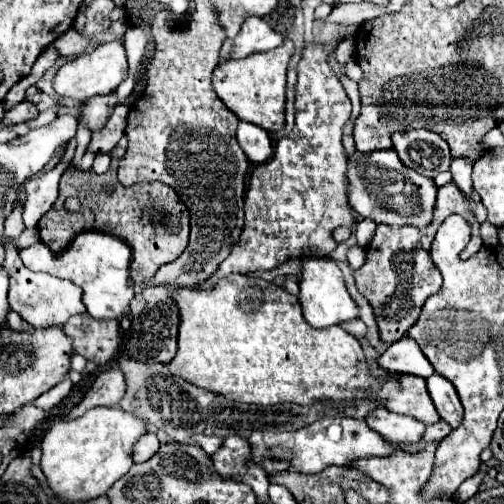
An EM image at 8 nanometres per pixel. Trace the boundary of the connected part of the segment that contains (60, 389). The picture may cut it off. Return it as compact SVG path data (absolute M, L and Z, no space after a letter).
M65 377L65 379L63 379L61 383L57 383L53 389L49 389L49 391L43 393L39 399L35 399L35 405L45 407L45 409L51 409L51 407L55 407L57 403L61 403L61 401L69 395L71 387L73 387L73 383L69 381L69 377Z

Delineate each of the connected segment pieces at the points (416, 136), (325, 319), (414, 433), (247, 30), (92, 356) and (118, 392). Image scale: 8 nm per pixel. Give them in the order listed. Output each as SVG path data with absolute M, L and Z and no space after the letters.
M411 129L393 133L393 149L401 163L419 175L435 177L449 171L451 153L447 141L429 129Z
M319 257L305 259L303 275L299 281L299 301L303 307L305 321L315 329L327 329L327 327L339 325L343 321L359 319L359 307L345 287L341 269L331 259L319 259Z
M385 407L375 409L367 415L367 425L379 433L383 437L383 441L387 441L393 447L405 447L405 445L415 445L423 439L425 433L425 423L413 419L413 417L405 417L405 415L397 415L387 411Z
M249 17L241 25L239 35L233 39L233 59L243 59L257 51L271 51L279 45L283 45L287 37L273 31L261 17Z
M89 313L73 315L63 329L73 339L75 353L99 365L109 363L121 343L119 321L93 319Z
M111 367L107 371L101 371L97 379L93 381L91 389L87 391L87 395L83 397L83 401L69 413L69 419L81 417L85 411L97 405L115 407L125 395L125 385L127 383L125 383L125 375L121 373L121 369Z

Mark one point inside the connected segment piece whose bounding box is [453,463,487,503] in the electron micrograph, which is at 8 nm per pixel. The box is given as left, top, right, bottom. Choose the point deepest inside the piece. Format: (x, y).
(471, 486)

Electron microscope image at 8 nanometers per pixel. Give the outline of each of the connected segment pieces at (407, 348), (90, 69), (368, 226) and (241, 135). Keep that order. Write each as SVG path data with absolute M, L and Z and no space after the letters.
M407 335L389 345L389 349L379 357L379 365L389 373L409 373L425 379L435 373L433 365L423 355L417 341Z
M107 41L97 45L93 51L77 55L75 59L67 61L55 75L53 87L59 95L71 97L77 101L87 101L95 95L109 95L127 79L127 57L125 57L125 47L123 41Z
M363 219L357 225L357 231L355 231L355 237L357 237L357 243L361 247L367 247L367 243L373 239L375 235L375 229L377 229L377 224L371 219Z
M239 121L237 141L251 163L263 163L269 155L273 155L273 145L267 131L253 123Z

